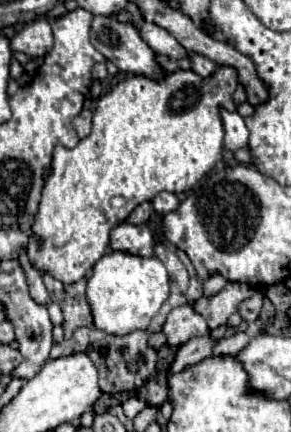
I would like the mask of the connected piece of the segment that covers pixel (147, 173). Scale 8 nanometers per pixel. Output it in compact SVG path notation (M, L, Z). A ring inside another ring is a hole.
M220 67L220 71L216 71L212 77L202 79L200 75L194 75L194 71L174 71L164 75L162 81L152 81L146 77L128 77L124 81L120 81L118 85L112 87L110 93L106 93L94 111L94 119L92 119L92 131L88 137L84 137L74 149L66 149L62 145L58 145L54 149L56 157L52 157L52 165L50 165L50 173L44 175L44 187L42 187L42 197L40 197L40 205L38 211L34 215L34 223L30 227L32 235L28 241L28 259L32 263L34 269L52 275L54 279L62 281L62 283L76 283L82 277L86 277L86 273L94 267L94 263L106 253L108 249L108 239L110 239L110 229L116 227L118 223L126 221L126 217L132 213L132 209L144 201L152 201L160 191L170 191L170 193L182 193L182 191L190 191L196 181L200 181L218 161L220 161L220 151L222 151L222 139L224 139L224 127L222 127L222 119L220 119L220 107L234 111L236 105L232 101L232 93L236 89L238 81L236 81L236 71L230 67Z

